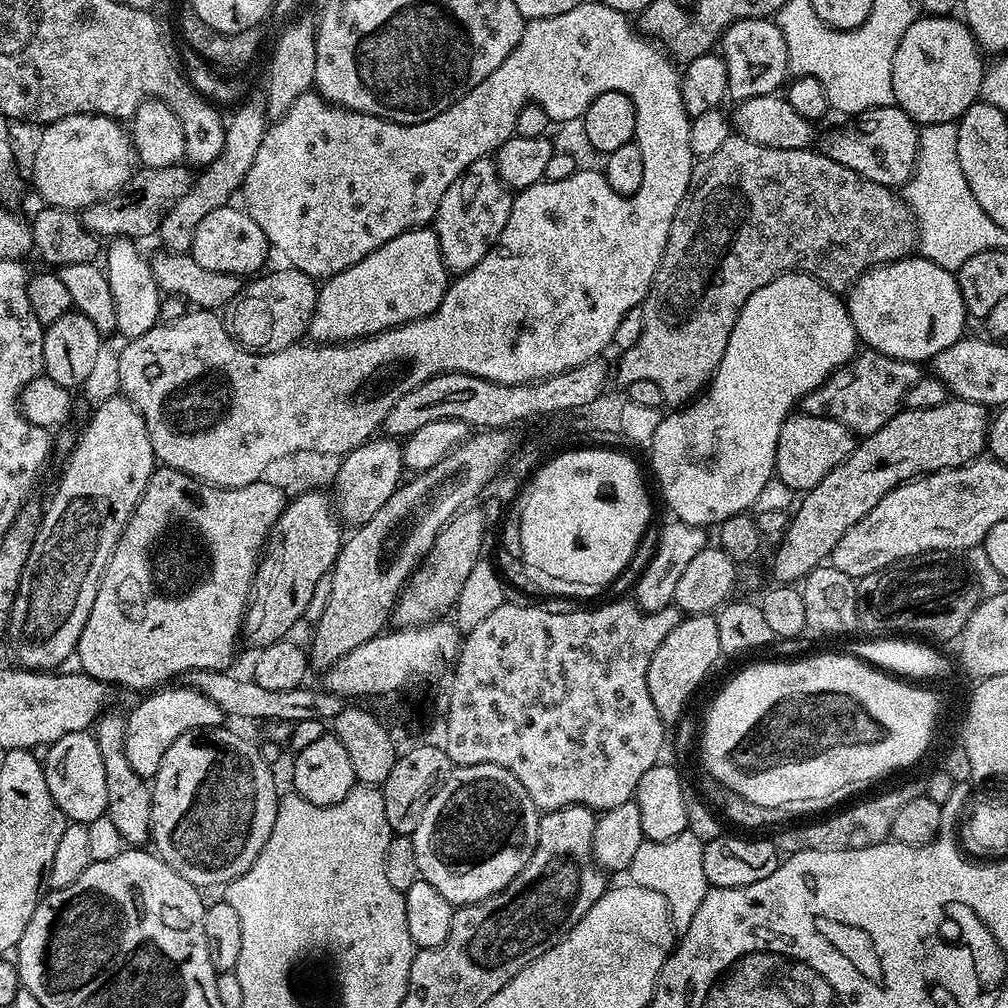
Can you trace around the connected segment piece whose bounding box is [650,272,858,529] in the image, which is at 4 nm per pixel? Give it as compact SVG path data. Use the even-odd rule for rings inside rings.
M782 272L778 278L766 282L766 286L754 290L754 294L750 294L746 306L742 306L742 310L734 322L734 330L726 342L726 354L722 354L722 362L716 368L716 373L708 381L702 394L697 395L687 406L681 407L679 410L669 411L665 415L664 421L658 426L658 431L654 434L654 442L650 449L652 468L656 471L656 480L660 483L660 492L664 495L669 510L672 511L671 515L687 524L707 529L708 524L719 526L722 521L734 514L748 512L755 505L762 486L766 486L766 482L774 479L778 436L784 423L788 421L789 416L793 415L795 408L792 407L795 404L797 407L807 392L812 392L818 386L822 386L828 376L838 371L841 366L857 355L858 347L856 348L856 344L858 345L856 327L848 313L847 303L831 288L827 288L821 280L815 280L813 276L808 276L805 272Z

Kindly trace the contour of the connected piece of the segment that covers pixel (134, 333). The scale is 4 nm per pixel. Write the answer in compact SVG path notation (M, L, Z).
M116 238L111 241L112 249L108 252L106 271L110 282L110 295L114 298L114 318L116 332L127 341L146 334L146 330L155 328L161 323L158 314L160 297L162 295L158 282L152 273L149 257L143 256L128 238Z

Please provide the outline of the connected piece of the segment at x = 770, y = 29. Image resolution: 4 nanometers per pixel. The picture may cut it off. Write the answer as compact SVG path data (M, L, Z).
M746 18L734 22L720 37L718 52L724 57L728 96L734 98L733 101L779 93L789 79L786 38L782 38L782 30L776 25L775 19Z

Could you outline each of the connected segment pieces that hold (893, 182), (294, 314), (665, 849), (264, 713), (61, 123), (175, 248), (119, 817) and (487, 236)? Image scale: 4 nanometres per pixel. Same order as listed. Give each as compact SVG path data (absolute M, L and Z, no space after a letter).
M871 108L863 113L864 132L828 132L818 144L819 151L834 162L862 174L870 182L878 182L893 190L907 184L916 169L916 155L920 149L920 128L910 114L901 108Z
M283 267L277 272L265 271L249 279L223 309L222 319L232 339L249 352L277 352L289 348L308 331L308 323L316 309L317 281L302 270Z
M687 830L669 840L645 840L626 870L627 875L632 875L629 876L631 883L646 886L646 890L654 890L666 898L673 929L683 930L690 926L698 906L702 906L702 898L708 893L710 885L702 866L704 846L705 841Z
M198 670L187 673L187 687L195 688L197 692L210 698L210 702L224 711L225 717L241 716L244 720L285 720L288 726L295 726L303 720L322 720L331 722L340 711L346 707L345 701L334 695L333 692L325 692L319 687L308 688L301 686L294 690L266 690L258 686L251 678L239 680L231 676L228 670Z
M78 114L77 116L67 116L53 124L43 125L40 136L40 141L36 144L36 153L32 156L32 180L30 176L30 184L36 187L36 192L41 196L45 205L54 208L67 208L69 210L83 210L86 206L90 206L94 202L98 202L107 196L113 196L117 190L123 186L133 174L134 169L137 167L138 161L136 158L136 147L132 145L132 138L129 129L125 127L119 120L112 119L111 116L91 116L90 114Z
M263 91L256 92L253 96L245 95L232 109L224 130L224 149L219 158L208 164L204 172L195 177L186 194L178 198L178 202L162 218L158 239L159 247L166 252L191 253L194 242L194 232L198 222L206 218L206 214L214 214L214 210L225 207L232 195L239 193L244 187L246 174L250 174L250 166L254 166L254 154L258 154L258 146L262 144L264 132L270 123L268 115L268 102Z
M111 710L105 711L94 725L94 735L98 742L98 751L106 765L106 798L108 799L107 816L118 826L118 834L129 845L140 846L149 839L152 831L152 789L145 777L134 774L130 762L126 759L125 717Z
M487 157L473 162L446 190L432 228L439 238L440 253L449 273L468 272L485 257L509 221L513 199L513 193L502 182L495 163Z

